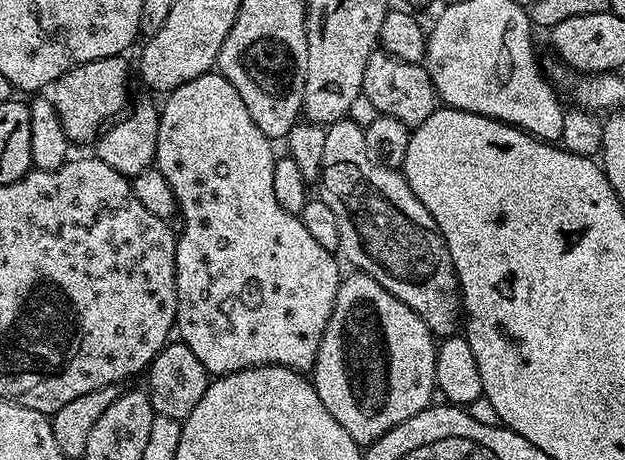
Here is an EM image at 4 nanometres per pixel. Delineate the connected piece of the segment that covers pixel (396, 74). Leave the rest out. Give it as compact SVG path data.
M375 50L370 56L368 66L364 66L362 95L370 99L379 114L399 119L410 130L424 123L440 104L438 92L434 89L425 63L398 60L392 53L383 50Z

